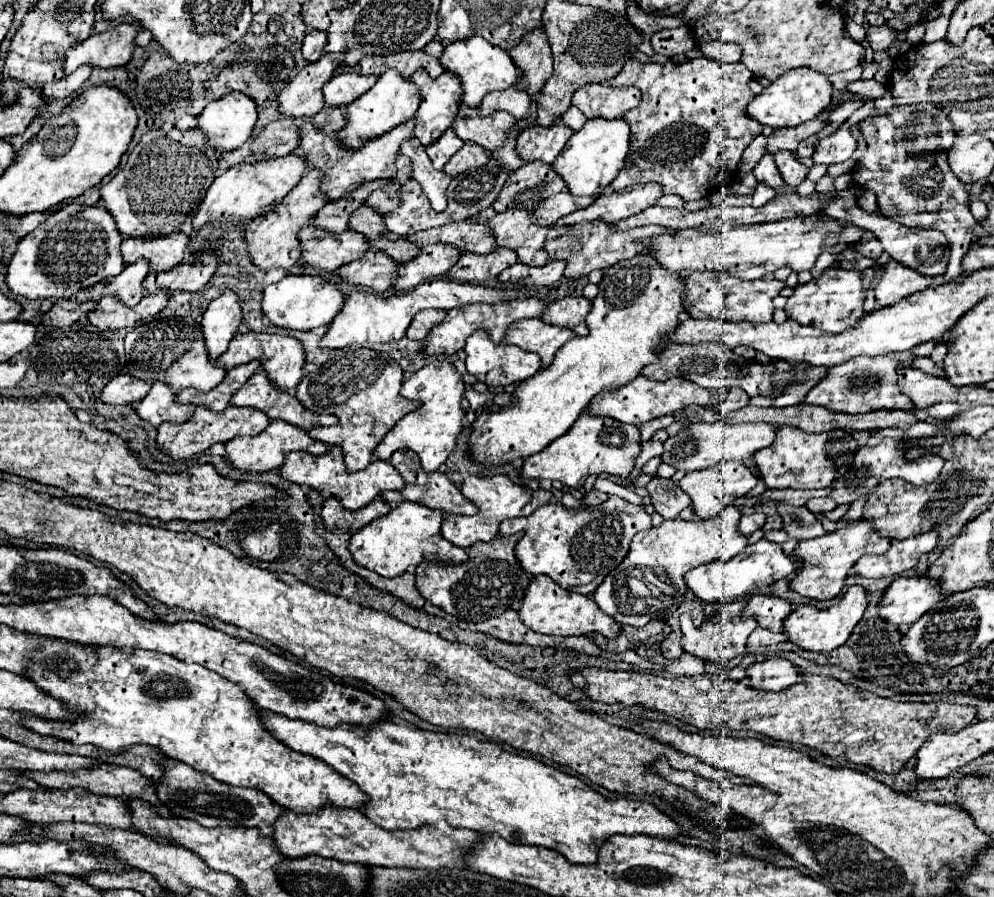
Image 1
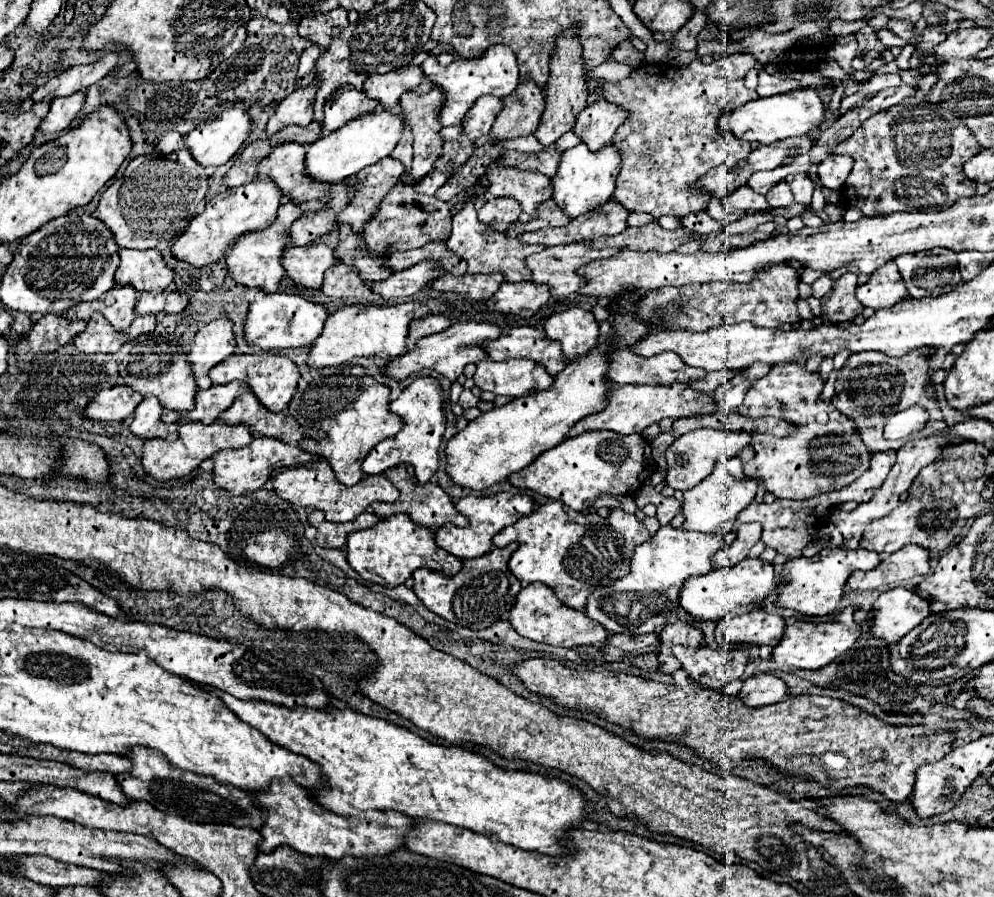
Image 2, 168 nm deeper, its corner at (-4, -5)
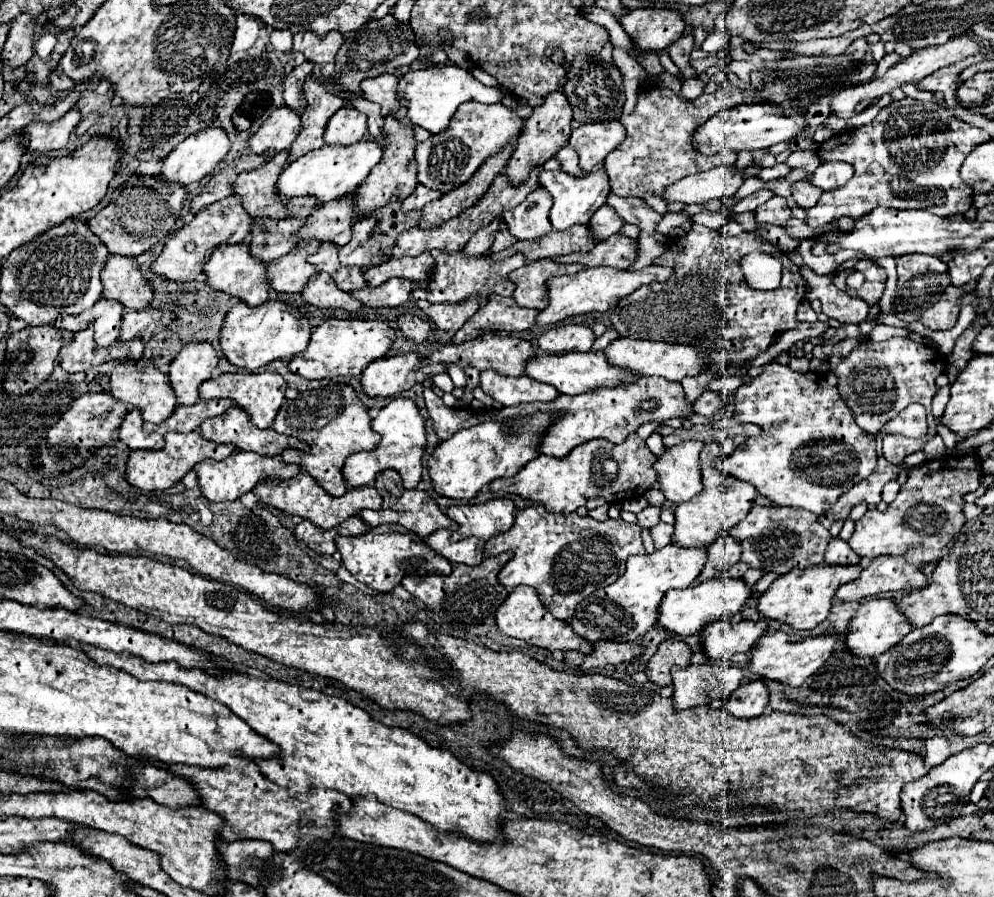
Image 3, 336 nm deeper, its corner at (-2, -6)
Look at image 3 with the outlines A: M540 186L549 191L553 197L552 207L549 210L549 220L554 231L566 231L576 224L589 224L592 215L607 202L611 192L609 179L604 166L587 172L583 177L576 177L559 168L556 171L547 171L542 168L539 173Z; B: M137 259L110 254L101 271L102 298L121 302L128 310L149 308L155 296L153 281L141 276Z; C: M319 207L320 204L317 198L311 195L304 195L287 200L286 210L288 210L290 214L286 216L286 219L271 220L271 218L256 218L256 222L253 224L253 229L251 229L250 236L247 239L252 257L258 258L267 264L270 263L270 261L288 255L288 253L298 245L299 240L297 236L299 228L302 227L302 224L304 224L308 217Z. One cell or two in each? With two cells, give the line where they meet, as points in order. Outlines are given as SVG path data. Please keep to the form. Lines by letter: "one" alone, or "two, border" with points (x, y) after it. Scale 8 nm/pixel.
A: one
B: one
C: one

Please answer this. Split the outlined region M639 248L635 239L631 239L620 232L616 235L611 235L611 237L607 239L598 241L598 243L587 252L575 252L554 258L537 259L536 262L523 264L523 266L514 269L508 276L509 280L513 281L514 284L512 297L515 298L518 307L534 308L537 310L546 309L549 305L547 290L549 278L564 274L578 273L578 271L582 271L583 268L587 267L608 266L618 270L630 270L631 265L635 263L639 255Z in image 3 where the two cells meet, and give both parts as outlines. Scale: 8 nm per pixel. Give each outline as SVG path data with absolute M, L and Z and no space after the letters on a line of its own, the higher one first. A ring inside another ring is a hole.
M621 232L598 241L587 252L575 252L554 257L558 263L581 263L584 268L608 266L618 270L630 270L639 255L639 245L635 239Z
M554 258L537 259L514 269L509 274L513 281L513 298L518 307L546 309L549 305L547 282L554 276L573 274L582 271L581 263L558 263Z

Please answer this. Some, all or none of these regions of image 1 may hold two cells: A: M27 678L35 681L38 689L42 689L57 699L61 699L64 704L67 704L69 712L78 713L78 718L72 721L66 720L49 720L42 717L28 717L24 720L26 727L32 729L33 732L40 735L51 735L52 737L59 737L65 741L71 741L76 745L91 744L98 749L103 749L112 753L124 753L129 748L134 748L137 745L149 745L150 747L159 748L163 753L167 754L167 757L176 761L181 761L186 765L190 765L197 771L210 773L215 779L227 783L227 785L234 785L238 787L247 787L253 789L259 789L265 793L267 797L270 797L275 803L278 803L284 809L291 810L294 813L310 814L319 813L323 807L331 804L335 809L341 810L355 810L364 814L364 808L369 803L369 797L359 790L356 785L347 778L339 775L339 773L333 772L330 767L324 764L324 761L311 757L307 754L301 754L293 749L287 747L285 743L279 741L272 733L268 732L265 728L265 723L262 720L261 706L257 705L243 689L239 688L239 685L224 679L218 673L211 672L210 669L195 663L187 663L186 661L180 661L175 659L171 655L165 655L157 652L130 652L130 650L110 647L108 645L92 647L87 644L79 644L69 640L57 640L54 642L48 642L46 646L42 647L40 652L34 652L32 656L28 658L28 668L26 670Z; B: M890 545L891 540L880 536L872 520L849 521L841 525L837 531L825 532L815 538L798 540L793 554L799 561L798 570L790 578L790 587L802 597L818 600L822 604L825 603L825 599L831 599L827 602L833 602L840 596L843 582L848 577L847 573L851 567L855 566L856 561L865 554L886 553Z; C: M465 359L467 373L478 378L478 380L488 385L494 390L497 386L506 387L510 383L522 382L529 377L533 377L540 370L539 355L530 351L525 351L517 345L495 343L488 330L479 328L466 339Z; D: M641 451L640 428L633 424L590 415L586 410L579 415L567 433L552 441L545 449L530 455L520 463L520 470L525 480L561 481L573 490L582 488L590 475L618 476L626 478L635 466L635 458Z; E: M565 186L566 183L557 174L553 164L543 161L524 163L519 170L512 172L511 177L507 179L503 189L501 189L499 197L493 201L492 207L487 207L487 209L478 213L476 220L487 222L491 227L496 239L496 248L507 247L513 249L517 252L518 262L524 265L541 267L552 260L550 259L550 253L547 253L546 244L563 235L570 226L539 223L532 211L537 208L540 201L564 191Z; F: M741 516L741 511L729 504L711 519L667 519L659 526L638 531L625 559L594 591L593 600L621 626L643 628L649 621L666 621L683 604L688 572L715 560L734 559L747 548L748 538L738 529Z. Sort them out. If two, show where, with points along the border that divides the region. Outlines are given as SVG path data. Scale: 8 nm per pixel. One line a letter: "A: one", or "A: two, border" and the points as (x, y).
A: one
B: one
C: one
D: one
E: two, border (491, 207), (497, 212), (515, 208), (526, 209), (531, 212)
F: one

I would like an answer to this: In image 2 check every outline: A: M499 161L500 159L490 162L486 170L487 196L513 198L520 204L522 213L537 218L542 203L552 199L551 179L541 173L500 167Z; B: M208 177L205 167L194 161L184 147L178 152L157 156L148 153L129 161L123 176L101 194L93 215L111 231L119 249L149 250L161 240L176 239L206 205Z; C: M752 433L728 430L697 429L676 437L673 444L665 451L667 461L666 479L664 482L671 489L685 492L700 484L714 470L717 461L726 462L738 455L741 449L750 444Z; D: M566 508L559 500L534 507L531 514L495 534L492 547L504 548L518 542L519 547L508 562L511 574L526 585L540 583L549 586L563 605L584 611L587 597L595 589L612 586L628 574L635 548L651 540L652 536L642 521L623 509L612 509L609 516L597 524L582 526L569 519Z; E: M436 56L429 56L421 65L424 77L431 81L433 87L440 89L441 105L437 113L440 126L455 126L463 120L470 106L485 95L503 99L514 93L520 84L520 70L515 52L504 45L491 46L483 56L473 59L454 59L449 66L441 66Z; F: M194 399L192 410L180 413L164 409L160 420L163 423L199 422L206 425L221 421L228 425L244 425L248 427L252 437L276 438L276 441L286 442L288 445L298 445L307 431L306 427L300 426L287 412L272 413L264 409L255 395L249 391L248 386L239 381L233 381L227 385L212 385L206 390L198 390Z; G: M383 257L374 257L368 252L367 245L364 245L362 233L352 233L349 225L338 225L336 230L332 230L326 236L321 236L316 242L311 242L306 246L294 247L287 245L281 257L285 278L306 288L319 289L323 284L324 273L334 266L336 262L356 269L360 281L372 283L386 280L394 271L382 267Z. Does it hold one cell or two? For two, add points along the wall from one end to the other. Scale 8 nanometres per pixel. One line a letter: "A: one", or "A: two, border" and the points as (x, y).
A: one
B: one
C: one
D: one
E: one
F: two, border (247, 389), (218, 416), (218, 420)
G: two, border (337, 229), (337, 241), (333, 251), (333, 257), (337, 261)

